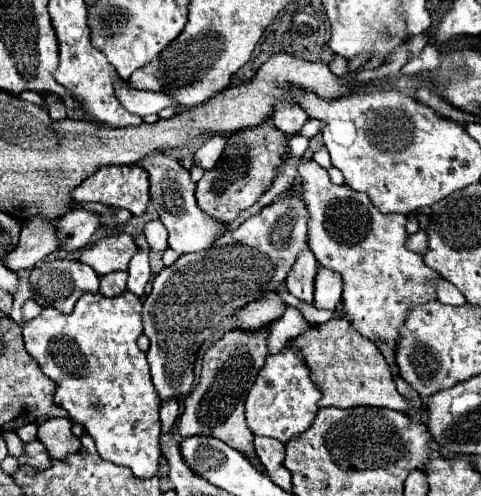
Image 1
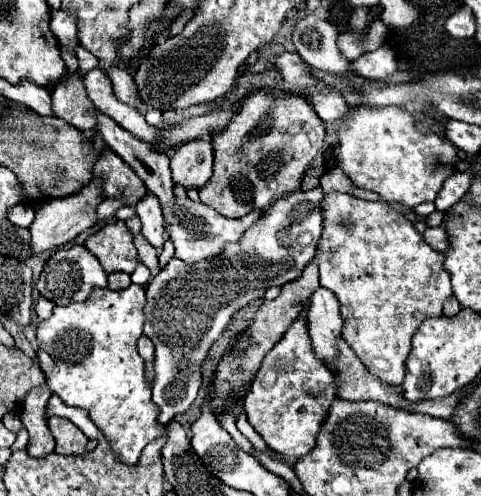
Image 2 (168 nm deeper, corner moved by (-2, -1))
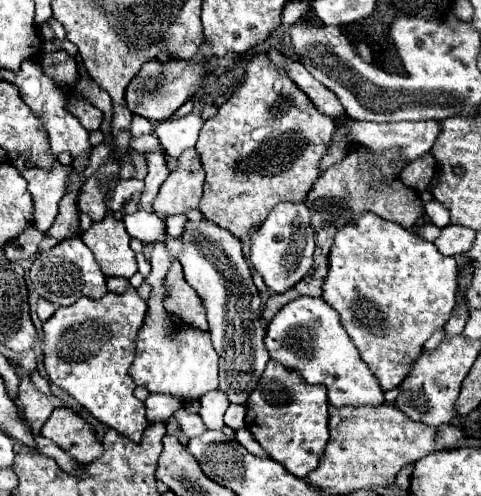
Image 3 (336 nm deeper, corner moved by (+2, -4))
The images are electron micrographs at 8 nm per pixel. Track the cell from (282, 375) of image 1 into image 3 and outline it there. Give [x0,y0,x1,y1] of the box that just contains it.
[246,362,328,478]

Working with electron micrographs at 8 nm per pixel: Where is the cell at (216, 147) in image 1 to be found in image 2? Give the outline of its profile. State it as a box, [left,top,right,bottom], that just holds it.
[170,139,212,187]

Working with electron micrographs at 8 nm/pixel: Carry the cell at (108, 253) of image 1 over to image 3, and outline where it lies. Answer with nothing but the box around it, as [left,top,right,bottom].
[80,214,138,278]

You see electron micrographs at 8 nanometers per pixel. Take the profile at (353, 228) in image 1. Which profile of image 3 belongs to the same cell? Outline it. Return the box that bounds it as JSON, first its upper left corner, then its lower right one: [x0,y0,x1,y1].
[322,212,458,390]

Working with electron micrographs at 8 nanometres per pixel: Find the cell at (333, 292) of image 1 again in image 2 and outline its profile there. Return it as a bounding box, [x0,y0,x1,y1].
[306,287,344,363]

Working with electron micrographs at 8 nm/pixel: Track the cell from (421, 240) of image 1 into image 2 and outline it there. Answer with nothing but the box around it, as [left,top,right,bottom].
[424,227,448,253]

